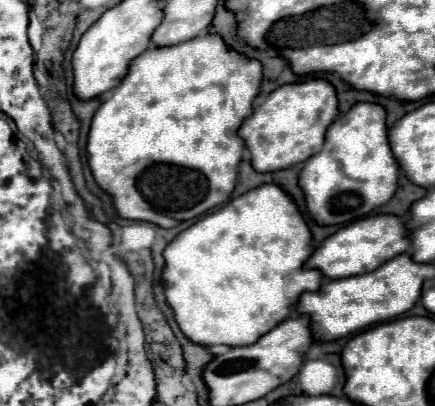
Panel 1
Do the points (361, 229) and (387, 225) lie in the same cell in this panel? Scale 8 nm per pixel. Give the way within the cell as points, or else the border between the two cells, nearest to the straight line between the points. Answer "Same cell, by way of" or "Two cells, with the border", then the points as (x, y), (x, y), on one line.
Same cell, by way of (374, 229)

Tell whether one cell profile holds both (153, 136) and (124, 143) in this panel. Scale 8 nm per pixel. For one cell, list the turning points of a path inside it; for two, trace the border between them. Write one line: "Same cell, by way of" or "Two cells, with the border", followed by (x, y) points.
Same cell, by way of (138, 140)

